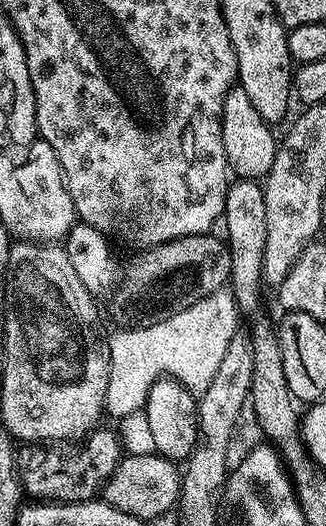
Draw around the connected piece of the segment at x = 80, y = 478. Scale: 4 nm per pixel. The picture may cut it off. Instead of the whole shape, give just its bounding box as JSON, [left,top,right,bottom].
[17,427,123,505]

